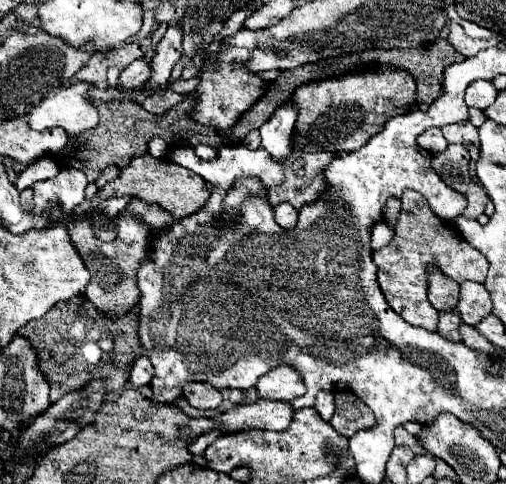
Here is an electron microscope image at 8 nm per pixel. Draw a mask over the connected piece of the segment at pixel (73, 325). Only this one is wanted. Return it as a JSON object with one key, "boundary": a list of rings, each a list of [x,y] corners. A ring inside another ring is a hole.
{"boundary":[[[76,295],[66,303],[54,305],[44,317],[30,321],[18,331],[28,337],[38,351],[38,363],[50,383],[50,401],[58,401],[66,393],[84,387],[94,377],[106,379],[106,389],[120,393],[130,377],[130,369],[144,355],[138,337],[138,311],[126,311],[112,319],[100,313],[86,295]]]}

